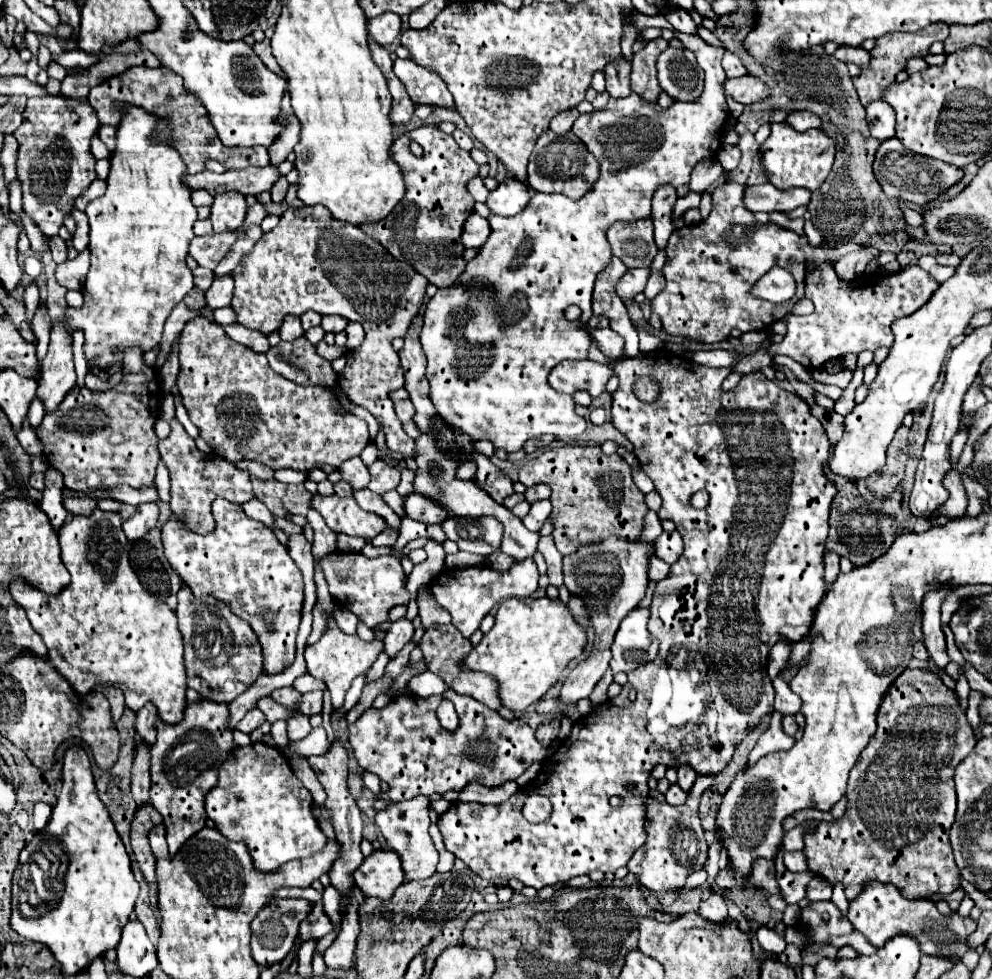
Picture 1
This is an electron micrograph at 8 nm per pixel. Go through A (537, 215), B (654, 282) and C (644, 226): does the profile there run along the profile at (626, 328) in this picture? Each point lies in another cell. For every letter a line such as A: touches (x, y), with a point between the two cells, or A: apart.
A: touches (594, 283)
B: apart
C: touches (620, 260)

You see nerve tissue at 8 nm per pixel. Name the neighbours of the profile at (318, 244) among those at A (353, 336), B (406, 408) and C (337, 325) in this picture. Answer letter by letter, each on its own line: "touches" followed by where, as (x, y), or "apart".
A: touches (363, 336)
B: touches (393, 404)
C: touches (337, 315)

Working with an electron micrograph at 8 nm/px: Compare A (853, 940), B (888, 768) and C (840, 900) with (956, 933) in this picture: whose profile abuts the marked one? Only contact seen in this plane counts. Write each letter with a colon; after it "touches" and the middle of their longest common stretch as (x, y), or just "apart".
A: touches (866, 938)
B: touches (895, 889)
C: touches (847, 910)

